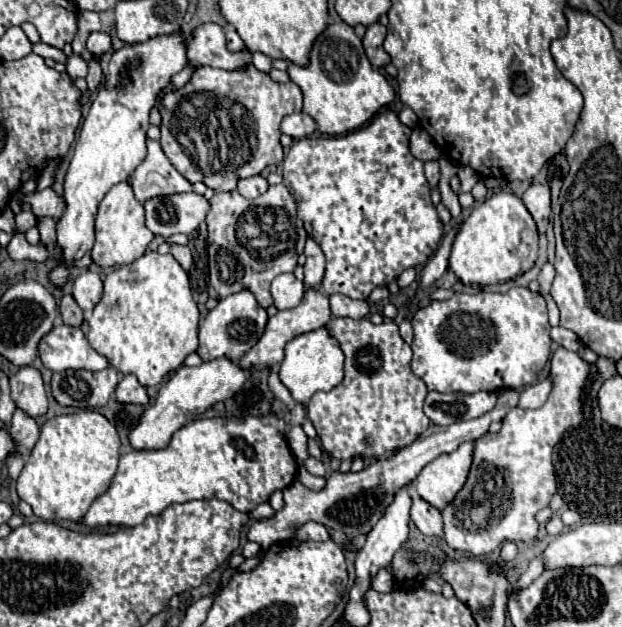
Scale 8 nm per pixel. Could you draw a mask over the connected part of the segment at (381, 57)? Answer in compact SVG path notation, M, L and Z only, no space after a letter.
M374 23L368 27L362 43L364 43L364 49L366 49L366 55L370 59L370 63L378 69L378 67L384 67L390 63L390 55L384 51L382 43L384 43L384 37L386 37L386 27L382 27L380 23Z

